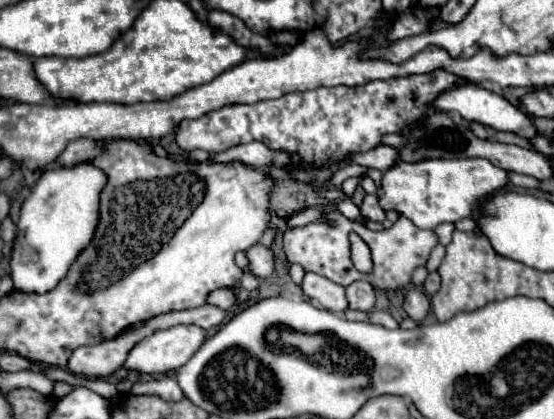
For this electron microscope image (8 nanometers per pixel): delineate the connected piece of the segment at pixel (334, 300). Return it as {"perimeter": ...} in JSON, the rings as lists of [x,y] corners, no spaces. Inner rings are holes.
{"perimeter":[[[306,272],[304,282],[302,282],[302,290],[308,298],[314,298],[320,302],[322,308],[330,310],[330,312],[346,312],[348,310],[348,300],[344,296],[344,288],[336,282],[330,282],[324,276]]]}

